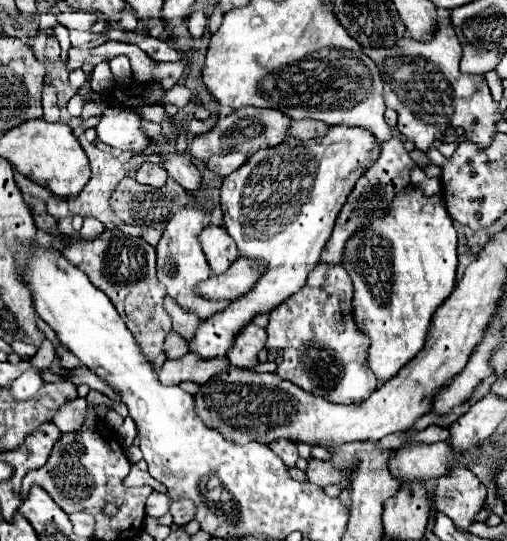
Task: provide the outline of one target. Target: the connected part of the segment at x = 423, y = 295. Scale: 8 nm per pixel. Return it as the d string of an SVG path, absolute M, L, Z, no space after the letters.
M409 186L393 198L387 214L373 218L369 226L359 228L345 244L343 260L347 274L353 280L353 308L361 332L369 334L369 368L385 382L393 378L425 344L427 330L435 310L455 288L457 270L457 232L441 196L425 196L419 188Z

